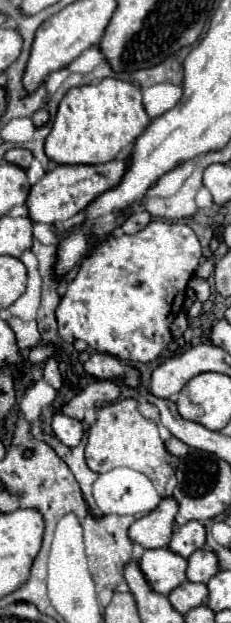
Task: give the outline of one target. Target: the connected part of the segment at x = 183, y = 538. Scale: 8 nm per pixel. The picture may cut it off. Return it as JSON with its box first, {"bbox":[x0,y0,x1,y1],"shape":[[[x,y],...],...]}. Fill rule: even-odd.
{"bbox":[168,520,206,558],"shape":[[[192,520],[184,526],[180,526],[180,532],[172,536],[168,548],[184,558],[188,558],[192,552],[196,552],[198,548],[204,548],[206,546],[206,528]]]}

